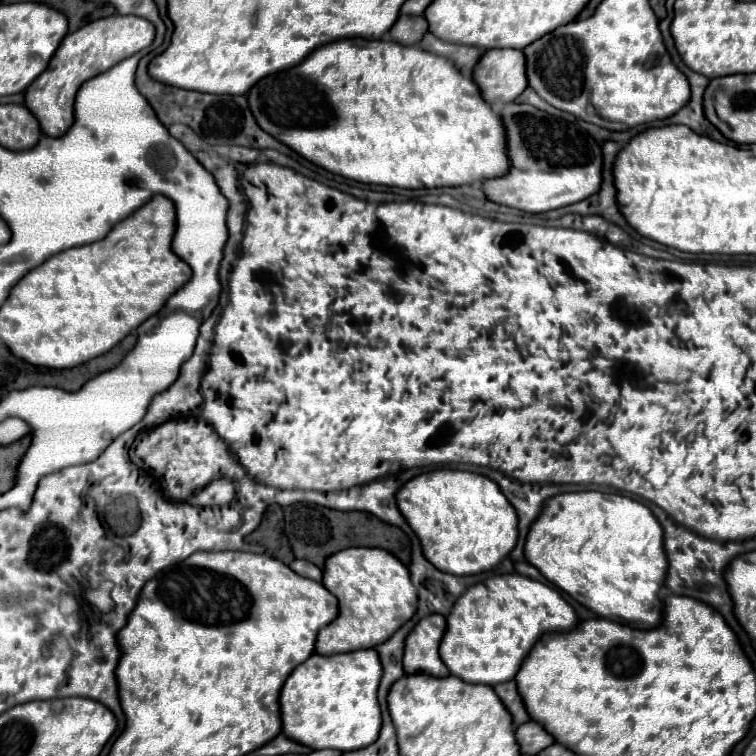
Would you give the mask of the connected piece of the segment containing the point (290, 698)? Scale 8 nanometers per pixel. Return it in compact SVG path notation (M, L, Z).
M372 648L332 656L312 654L296 666L280 690L282 734L312 750L334 748L346 752L372 744L382 724L376 700L382 664L376 656Z

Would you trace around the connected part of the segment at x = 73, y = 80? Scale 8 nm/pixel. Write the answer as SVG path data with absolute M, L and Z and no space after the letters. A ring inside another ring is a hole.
M108 16L84 24L72 34L66 34L54 52L48 68L26 88L24 104L38 120L46 136L64 136L74 120L74 96L78 88L92 76L106 72L120 60L144 50L154 40L154 26L140 16Z

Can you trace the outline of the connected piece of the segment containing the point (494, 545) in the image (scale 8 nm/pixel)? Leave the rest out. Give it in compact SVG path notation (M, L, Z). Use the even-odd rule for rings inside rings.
M446 468L424 472L400 486L400 490L396 492L396 506L410 524L410 528L420 538L424 556L432 564L436 564L440 572L462 576L462 574L478 574L492 570L516 546L516 538L518 538L516 512L512 512L512 506L508 504L508 500L504 500L504 494L500 492L498 484L486 476L466 470L446 470Z

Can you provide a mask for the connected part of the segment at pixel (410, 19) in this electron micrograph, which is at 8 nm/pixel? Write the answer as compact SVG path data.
M398 16L394 26L388 30L388 34L396 42L412 46L412 44L418 44L420 36L424 36L426 30L428 30L428 24L422 16Z

